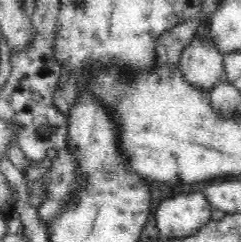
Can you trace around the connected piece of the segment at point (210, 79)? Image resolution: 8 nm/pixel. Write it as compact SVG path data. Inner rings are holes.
M202 29L200 35L183 49L177 65L187 82L209 91L215 84L223 81L224 56Z

